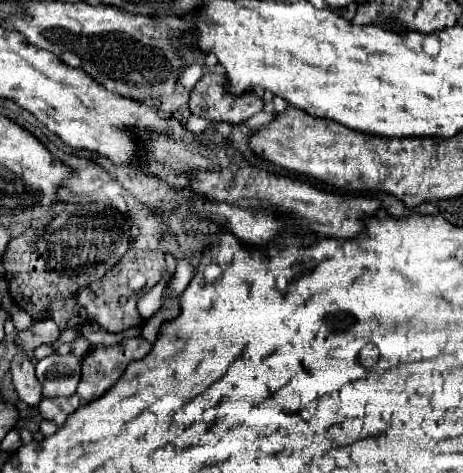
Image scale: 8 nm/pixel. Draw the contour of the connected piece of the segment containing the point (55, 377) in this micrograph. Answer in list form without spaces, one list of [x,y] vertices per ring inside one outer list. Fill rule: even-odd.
[[[53,354],[37,362],[37,378],[43,384],[43,396],[73,396],[81,380],[81,360],[73,354]]]

